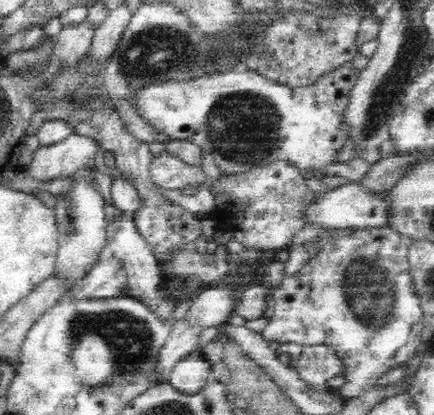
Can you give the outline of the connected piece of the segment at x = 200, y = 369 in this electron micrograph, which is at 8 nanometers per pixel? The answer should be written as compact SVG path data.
M192 353L175 364L166 382L184 396L197 395L211 380L210 364L202 355Z

